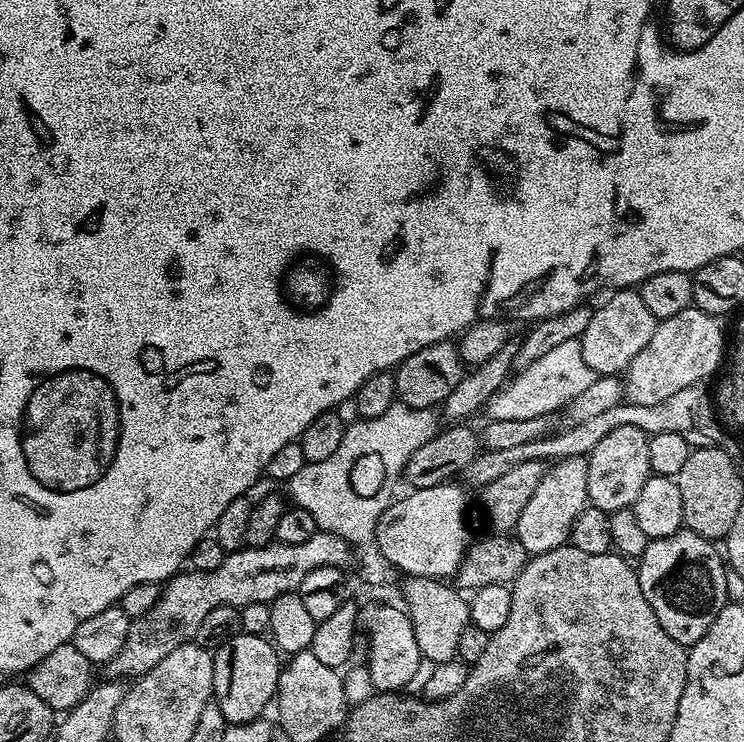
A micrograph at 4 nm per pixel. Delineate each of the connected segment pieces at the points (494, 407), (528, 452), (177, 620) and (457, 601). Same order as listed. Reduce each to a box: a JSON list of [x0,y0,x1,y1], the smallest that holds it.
[[486,340,597,420],[463,383,725,486],[106,530,354,678],[403,577,471,665]]

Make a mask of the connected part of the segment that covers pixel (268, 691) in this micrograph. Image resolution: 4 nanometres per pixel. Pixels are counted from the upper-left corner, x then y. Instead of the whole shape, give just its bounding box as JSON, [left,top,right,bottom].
[212,631,282,725]

